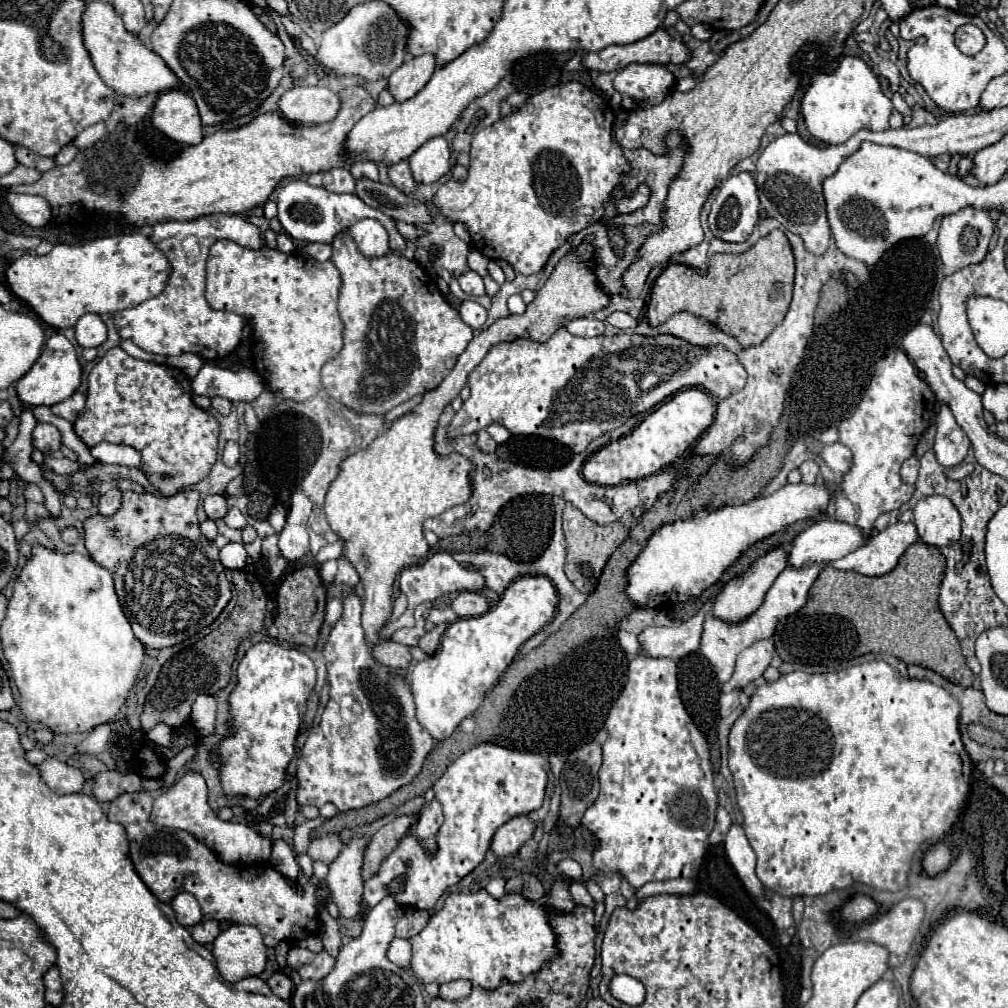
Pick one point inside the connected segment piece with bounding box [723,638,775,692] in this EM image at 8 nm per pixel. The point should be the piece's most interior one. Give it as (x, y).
(751, 663)

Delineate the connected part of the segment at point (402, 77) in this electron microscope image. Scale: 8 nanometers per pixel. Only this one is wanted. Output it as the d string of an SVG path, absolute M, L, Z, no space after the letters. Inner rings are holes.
M409 56L391 76L389 76L389 92L397 102L413 98L433 76L435 72L435 56Z

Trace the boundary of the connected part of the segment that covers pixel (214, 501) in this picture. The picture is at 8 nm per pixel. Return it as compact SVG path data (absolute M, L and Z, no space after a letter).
M223 494L205 496L205 512L211 520L223 518L227 514L227 498Z

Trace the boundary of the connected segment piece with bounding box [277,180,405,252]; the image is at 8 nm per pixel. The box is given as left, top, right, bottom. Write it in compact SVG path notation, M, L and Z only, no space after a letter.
M291 180L289 184L285 184L281 188L279 198L277 198L277 206L279 206L277 218L279 218L281 226L295 240L331 244L333 238L337 236L337 232L347 230L349 226L353 226L355 222L359 222L363 218L377 218L385 226L385 230L389 232L389 248L397 250L397 252L405 250L405 238L395 228L395 220L389 218L387 214L379 212L377 208L363 204L363 200L359 200L355 194L333 194L325 188L311 186L303 180Z

